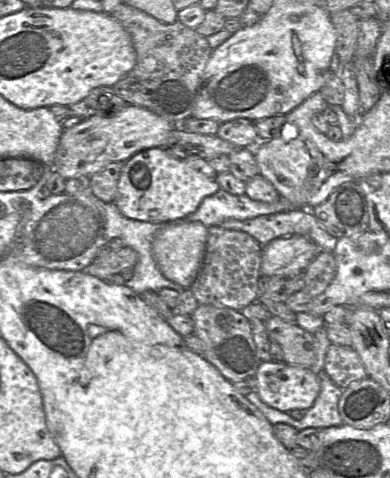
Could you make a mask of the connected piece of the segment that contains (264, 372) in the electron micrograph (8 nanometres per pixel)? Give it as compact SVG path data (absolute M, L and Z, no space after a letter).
M274 360L261 362L255 374L256 390L259 398L268 406L282 412L295 409L308 410L315 402L320 389L320 376L310 368L293 366Z

